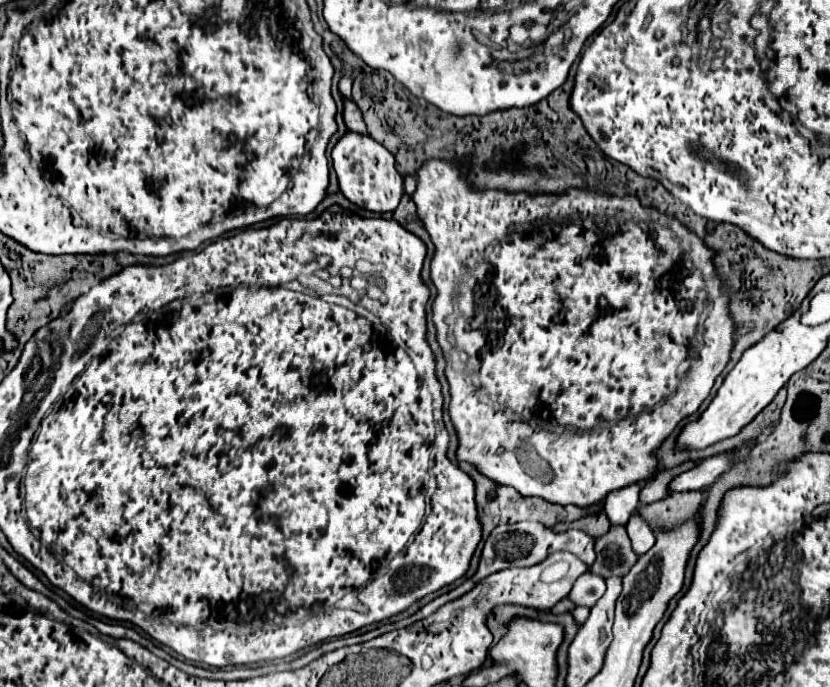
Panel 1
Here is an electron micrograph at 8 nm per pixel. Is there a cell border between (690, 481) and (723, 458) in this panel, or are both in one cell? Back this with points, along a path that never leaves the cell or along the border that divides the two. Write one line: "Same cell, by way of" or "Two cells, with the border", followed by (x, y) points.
Same cell, by way of (707, 468)

